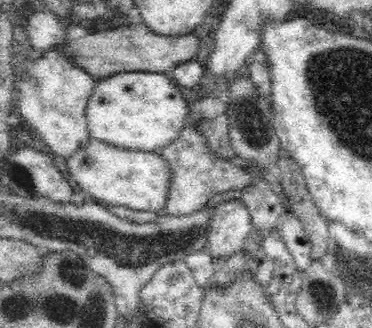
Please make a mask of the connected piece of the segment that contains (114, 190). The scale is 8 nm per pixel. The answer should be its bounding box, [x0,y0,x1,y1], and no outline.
[66,136,172,214]

